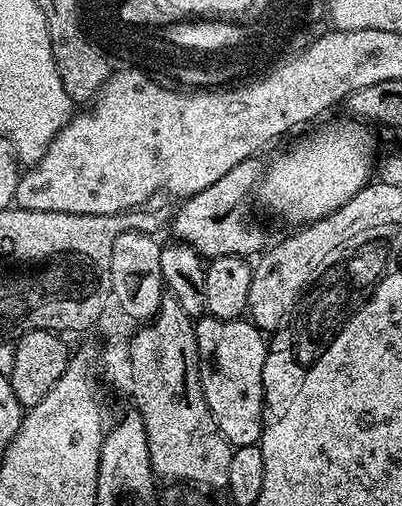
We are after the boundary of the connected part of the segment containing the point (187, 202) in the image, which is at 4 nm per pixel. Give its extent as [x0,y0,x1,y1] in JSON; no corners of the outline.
[172,156,265,259]

